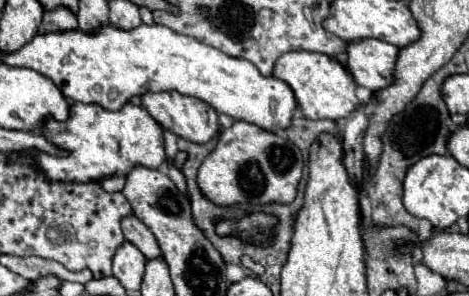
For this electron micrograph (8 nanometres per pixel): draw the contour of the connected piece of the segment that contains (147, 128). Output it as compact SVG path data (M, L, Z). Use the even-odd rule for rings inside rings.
M75 103L71 105L69 119L63 123L49 119L43 127L43 135L59 149L69 151L67 157L23 151L35 159L39 169L51 181L101 181L111 175L129 175L129 171L137 165L159 169L167 161L163 127L143 107L133 103L125 103L119 111L109 111L95 103Z

